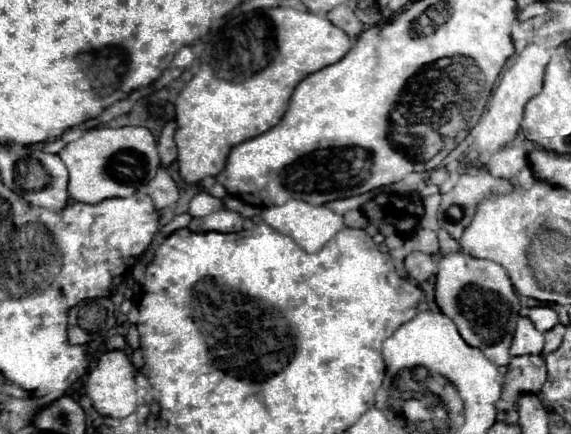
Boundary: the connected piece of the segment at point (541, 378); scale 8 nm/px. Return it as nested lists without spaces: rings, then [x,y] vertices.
[[[516,356],[510,360],[504,374],[502,400],[496,406],[498,412],[514,408],[514,400],[520,394],[538,394],[546,382],[546,368],[540,356]]]

